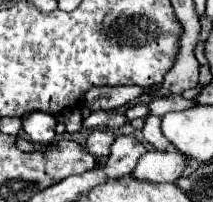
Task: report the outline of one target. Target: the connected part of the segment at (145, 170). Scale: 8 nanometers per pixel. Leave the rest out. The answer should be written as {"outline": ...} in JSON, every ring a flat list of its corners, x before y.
{"outline":[[146,152,132,176,146,182,176,182,186,168,186,156,180,152]]}

